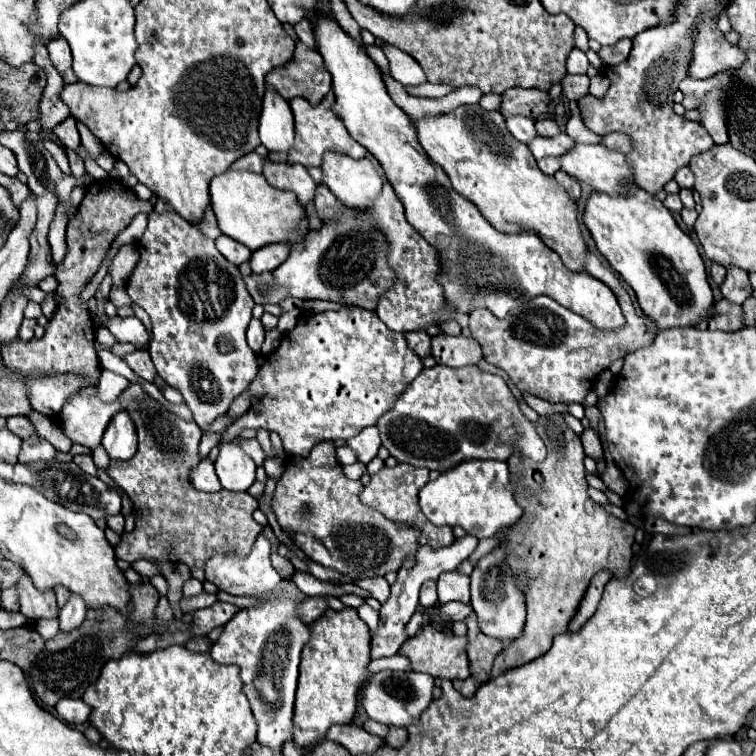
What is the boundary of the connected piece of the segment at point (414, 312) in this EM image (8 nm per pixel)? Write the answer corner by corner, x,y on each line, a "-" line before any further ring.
390,183
382,187
382,191
370,209
356,209
356,215
366,213
374,219
380,231
388,241
388,265
394,269
396,279
394,285
380,297
376,313
378,317
392,329
400,333
424,331
430,325
440,325
444,321
454,319
456,307
444,299
444,289
438,283
440,273
440,255
438,251
406,221
404,207
396,197

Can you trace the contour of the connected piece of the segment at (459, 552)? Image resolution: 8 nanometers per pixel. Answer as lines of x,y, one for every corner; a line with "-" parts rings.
464,535
464,537
456,539
452,545
440,547
440,549
432,549
432,547
424,545
424,547
418,549
414,561
408,559
402,565
396,583
390,587
390,597
388,597
388,601
380,609
380,627
378,627
376,635
372,637
372,659
390,657
390,655
398,653
398,649
402,647
402,643
408,639
406,633
404,633
404,627
410,621
410,617
414,615
414,611
416,611
420,585
426,579
438,579
440,573
444,573
444,571
454,571
464,559
468,559
474,553
476,545
478,545
478,539
474,535

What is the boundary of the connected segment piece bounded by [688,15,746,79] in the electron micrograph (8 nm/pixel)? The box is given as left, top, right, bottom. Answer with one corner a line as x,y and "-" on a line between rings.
704,17
698,25
694,37
692,61
688,67
688,77
708,79
716,73
738,69
744,63
746,55
736,43
730,43
724,33
718,31
716,17

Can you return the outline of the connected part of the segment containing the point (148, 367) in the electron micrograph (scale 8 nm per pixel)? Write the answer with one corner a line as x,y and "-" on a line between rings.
146,349
128,353
128,355
124,355
122,359
124,359
126,365
128,365
136,375
140,375
142,379
146,379
146,381
152,381
152,379
154,379
156,369
154,369
154,363
152,363
152,359
150,359
150,355
148,355

